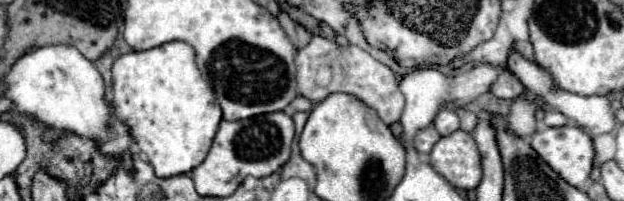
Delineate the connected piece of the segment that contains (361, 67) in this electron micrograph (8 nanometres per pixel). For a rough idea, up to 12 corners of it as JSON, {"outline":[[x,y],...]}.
{"outline":[[314,36],[296,52],[298,94],[346,92],[386,124],[404,96],[362,48]]}

